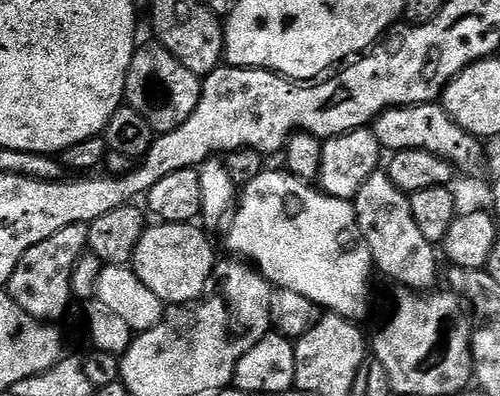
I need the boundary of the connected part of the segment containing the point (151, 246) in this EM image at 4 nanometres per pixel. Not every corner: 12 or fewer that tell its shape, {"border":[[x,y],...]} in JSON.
{"border":[[202,225],[144,229],[130,260],[164,304],[198,303],[215,250]]}

